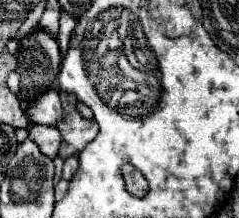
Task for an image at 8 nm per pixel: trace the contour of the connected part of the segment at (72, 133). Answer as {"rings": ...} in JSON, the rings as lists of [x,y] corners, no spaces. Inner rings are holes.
{"rings":[[[61,93],[61,99],[65,101],[65,117],[57,125],[57,129],[63,135],[59,155],[65,159],[71,155],[79,155],[97,137],[99,127],[97,127],[97,121],[89,121],[89,119],[79,115],[75,97]]]}

